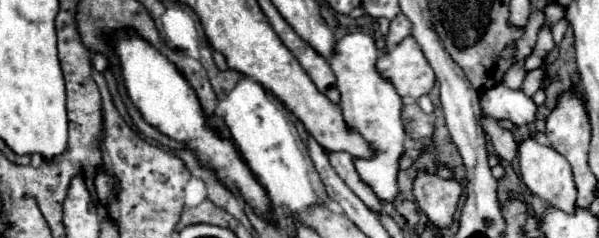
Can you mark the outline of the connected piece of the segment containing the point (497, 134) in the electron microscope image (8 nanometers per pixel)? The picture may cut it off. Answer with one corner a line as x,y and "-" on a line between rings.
482,114
482,128
490,136
490,140
492,140
494,148
496,148
496,154
502,160
508,160
508,162
514,160
514,156
518,152
518,142
514,140
514,134
510,130
502,128
496,118
486,116
486,114

